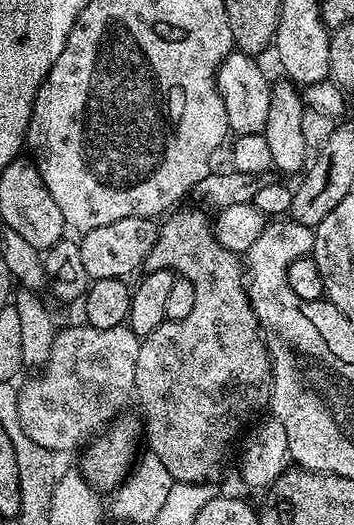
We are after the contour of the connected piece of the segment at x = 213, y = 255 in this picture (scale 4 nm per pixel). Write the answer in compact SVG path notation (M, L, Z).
M186 208L184 210L177 209L173 211L166 219L168 219L165 223L164 221L159 225L158 230L158 238L156 245L149 251L148 258L145 262L145 269L149 272L155 272L157 269L167 268L170 267L173 269L178 276L183 276L184 278L188 278L188 282L192 282L193 290L196 294L196 302L192 305L192 310L186 317L180 318L179 320L165 320L163 324L160 326L156 326L156 330L152 330L152 334L148 334L147 336L141 337L142 345L140 346L140 354L136 354L136 378L134 379L134 396L136 397L136 404L138 400L138 408L137 411L140 413L140 420L141 423L144 425L144 444L145 447L151 452L152 454L156 454L158 458L162 462L164 462L165 469L168 470L168 474L171 475L173 481L178 481L180 483L202 483L202 484L212 484L217 485L219 483L218 479L222 476L222 471L226 468L226 459L230 456L230 443L233 442L234 439L236 441L239 439L240 431L238 432L238 428L245 429L247 427L248 421L246 419L249 418L253 412L255 414L261 413L261 408L265 409L270 402L270 355L266 352L266 344L262 338L262 334L259 331L258 326L258 319L254 317L254 311L252 310L252 306L249 302L249 294L246 292L246 285L247 281L244 279L244 264L243 261L240 259L239 253L236 252L229 252L227 248L224 246L220 246L218 240L214 236L214 231L212 227L212 222L210 218L207 218L208 215L203 209L200 208Z

